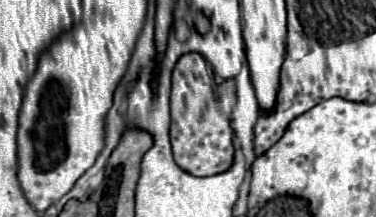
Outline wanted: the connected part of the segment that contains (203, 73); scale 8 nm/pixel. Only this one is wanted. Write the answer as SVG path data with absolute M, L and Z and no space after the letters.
M185 53L173 69L171 89L171 145L175 163L195 175L209 177L225 173L233 165L235 131L231 127L231 109L235 105L235 79L215 83L213 69L199 53Z

